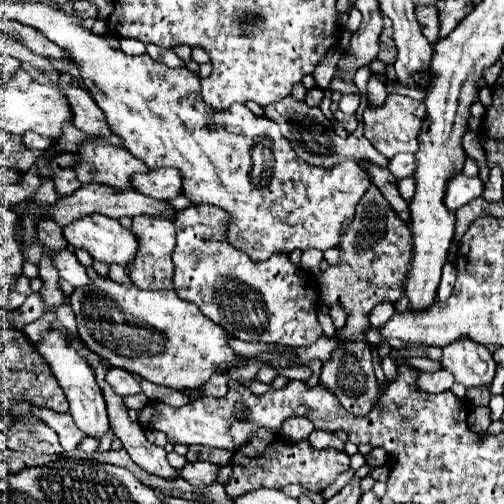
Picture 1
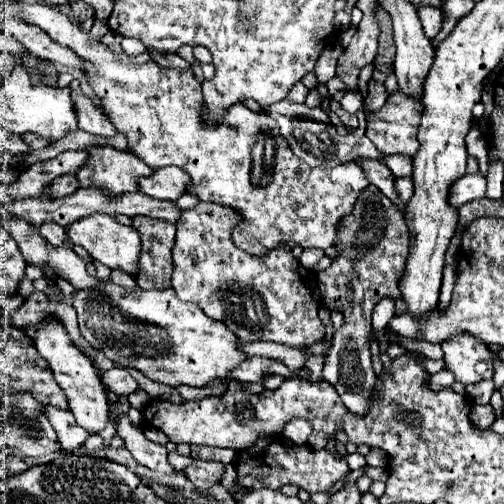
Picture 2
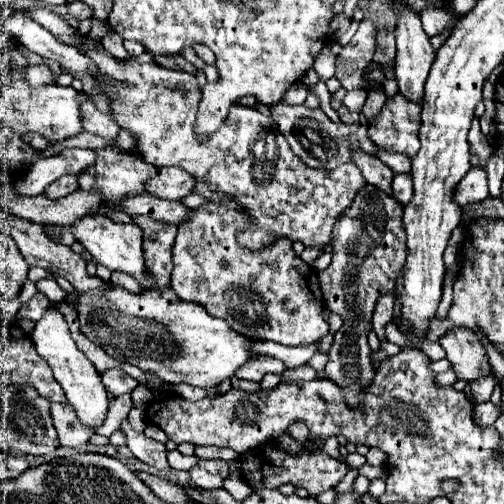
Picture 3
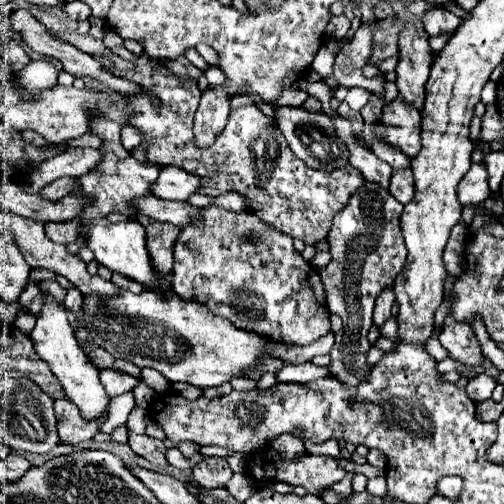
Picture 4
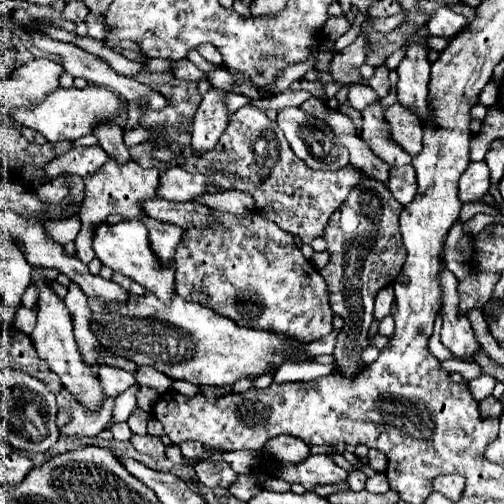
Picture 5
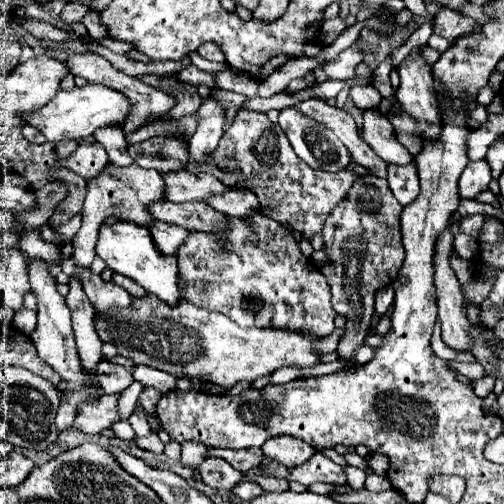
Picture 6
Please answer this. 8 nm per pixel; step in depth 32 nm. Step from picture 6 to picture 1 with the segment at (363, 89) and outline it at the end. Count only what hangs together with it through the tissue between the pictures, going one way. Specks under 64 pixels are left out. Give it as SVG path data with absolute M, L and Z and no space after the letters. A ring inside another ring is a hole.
M344 94L340 100L340 110L346 114L354 114L360 106L360 96L358 94Z

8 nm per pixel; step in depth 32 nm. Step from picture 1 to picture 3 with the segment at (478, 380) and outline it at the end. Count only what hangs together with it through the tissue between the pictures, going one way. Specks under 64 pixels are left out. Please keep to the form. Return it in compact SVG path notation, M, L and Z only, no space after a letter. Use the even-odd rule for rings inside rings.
M452 328L452 332L446 332L438 342L446 350L446 358L452 362L460 380L472 382L490 374L488 356L472 330Z

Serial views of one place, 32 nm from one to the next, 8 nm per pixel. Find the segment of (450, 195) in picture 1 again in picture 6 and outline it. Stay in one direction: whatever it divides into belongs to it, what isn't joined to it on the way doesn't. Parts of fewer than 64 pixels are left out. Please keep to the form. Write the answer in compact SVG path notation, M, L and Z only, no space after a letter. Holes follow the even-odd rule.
M486 160L470 162L458 182L460 198L476 198L482 190L488 188L490 180L492 180L492 170Z

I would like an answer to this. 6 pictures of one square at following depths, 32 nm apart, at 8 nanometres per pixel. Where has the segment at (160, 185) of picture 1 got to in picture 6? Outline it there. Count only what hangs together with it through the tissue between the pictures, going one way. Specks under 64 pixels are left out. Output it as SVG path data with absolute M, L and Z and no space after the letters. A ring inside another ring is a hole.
M176 170L164 176L166 182L166 200L170 202L194 202L194 200L208 200L216 194L226 194L230 188L224 188L224 184L208 174L208 172L188 172L188 170Z

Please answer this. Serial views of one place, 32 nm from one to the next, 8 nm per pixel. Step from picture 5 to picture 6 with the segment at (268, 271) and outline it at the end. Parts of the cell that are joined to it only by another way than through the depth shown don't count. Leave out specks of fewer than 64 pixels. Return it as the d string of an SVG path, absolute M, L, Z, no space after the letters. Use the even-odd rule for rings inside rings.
M260 212L248 218L232 218L230 230L222 234L192 232L176 254L180 264L180 286L184 290L184 298L196 306L220 312L240 326L288 328L314 336L328 336L334 330L336 312L330 304L330 288L324 280L324 274L310 258L300 252L298 242L284 226L276 224L272 218ZM216 238L224 238L228 242L228 252L218 252Z

